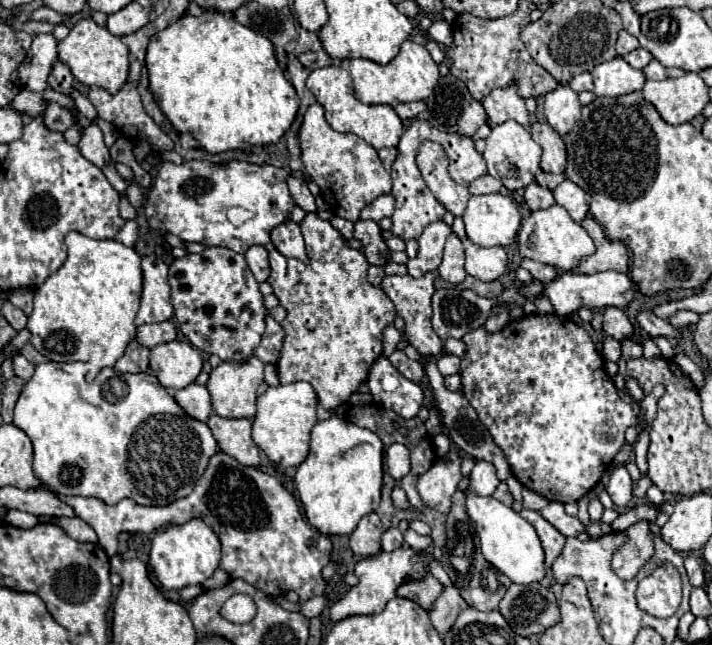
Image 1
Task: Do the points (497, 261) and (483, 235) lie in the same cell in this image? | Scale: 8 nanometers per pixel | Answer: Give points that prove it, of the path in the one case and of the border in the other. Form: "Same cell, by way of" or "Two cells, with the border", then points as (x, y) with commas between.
Two cells, with the border (467, 238), (469, 239), (469, 241), (471, 241), (471, 243), (475, 243), (475, 245), (480, 245), (481, 247), (487, 248), (501, 246), (506, 248)

